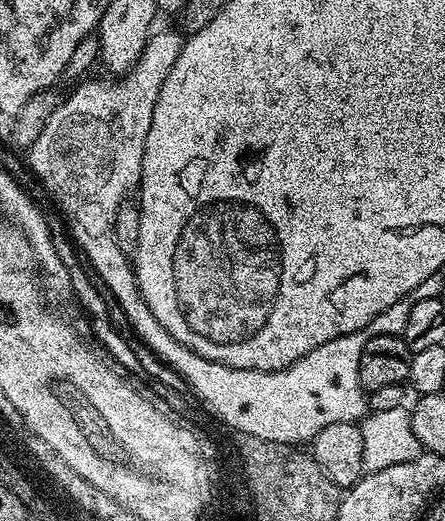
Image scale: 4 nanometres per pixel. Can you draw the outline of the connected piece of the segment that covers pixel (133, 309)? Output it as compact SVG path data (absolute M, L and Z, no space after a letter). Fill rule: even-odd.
M160 31L153 32L146 42L145 49L141 53L136 65L123 74L119 79L106 81L85 80L77 84L68 99L61 100L56 111L48 117L43 131L36 143L32 143L28 150L28 164L31 172L38 177L47 194L58 200L60 213L68 226L69 234L74 244L80 250L81 256L88 262L93 276L100 282L101 288L107 294L114 293L130 329L167 365L175 369L184 380L190 384L192 392L198 396L198 401L218 421L223 421L235 434L245 434L247 437L268 439L276 443L313 442L318 432L332 423L357 422L358 417L367 413L365 434L365 462L366 473L375 473L389 465L404 463L416 459L423 452L420 439L412 432L412 419L410 409L403 407L392 411L368 412L368 397L360 383L360 355L368 343L376 335L401 335L404 327L408 327L408 314L411 313L414 302L408 297L396 299L388 311L376 315L368 327L360 331L352 331L352 335L340 335L340 339L332 339L332 343L324 343L324 347L316 347L316 351L308 351L296 363L292 363L286 369L280 371L252 371L251 369L237 369L228 367L224 363L216 363L212 359L204 359L204 355L196 355L184 343L172 339L164 327L152 315L152 311L144 303L141 293L130 289L126 271L118 269L118 253L123 246L114 234L114 216L118 208L126 201L130 192L137 190L142 184L142 164L144 163L144 151L146 150L148 131L151 130L152 115L155 113L156 99L159 98L160 87L168 72L179 58L183 49L185 38L181 32Z

